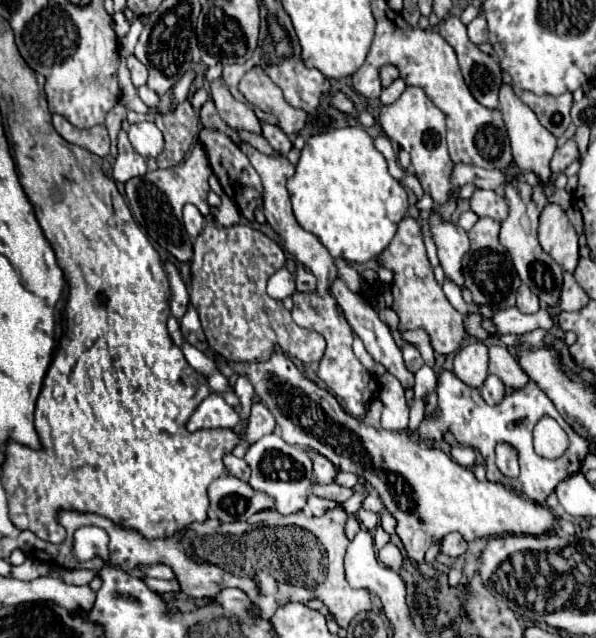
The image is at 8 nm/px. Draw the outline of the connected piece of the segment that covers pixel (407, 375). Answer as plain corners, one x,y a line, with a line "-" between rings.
336,280
336,282
332,284
332,294
334,294
336,302
340,304
340,308
344,310
344,316
346,316
348,324
352,326
354,334
360,336
360,340
364,342
364,346
366,346
366,350
370,352
370,356
372,356
376,362
384,364
384,368
386,368
390,374
394,374
406,390
412,390
412,388
414,388
414,374
406,368
404,358
402,358
402,352
400,352
400,348
396,346
396,342
394,342
392,334
390,334
388,326
380,320
378,312
376,312
374,308
370,308
360,296
356,296
354,292
350,292
348,286
346,286
342,280

